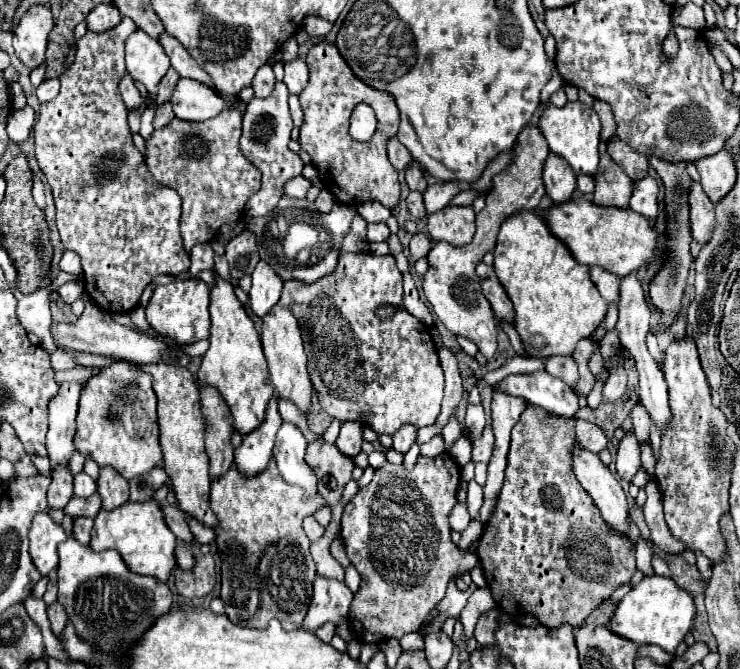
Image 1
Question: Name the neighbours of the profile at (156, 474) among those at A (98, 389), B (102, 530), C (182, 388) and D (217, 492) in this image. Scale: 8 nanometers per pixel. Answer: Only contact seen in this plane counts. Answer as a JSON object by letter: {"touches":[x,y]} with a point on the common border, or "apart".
{"A":{"touches":[146,473]},"B":{"touches":[140,500]},"C":{"touches":[165,471]},"D":"apart"}

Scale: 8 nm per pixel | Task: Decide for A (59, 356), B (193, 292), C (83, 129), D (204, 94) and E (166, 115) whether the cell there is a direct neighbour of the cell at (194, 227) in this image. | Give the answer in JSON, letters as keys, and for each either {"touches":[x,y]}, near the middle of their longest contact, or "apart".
{"A":"apart","B":"apart","C":{"touches":[179,197]},"D":{"touches":[204,119]},"E":{"touches":[166,123]}}

